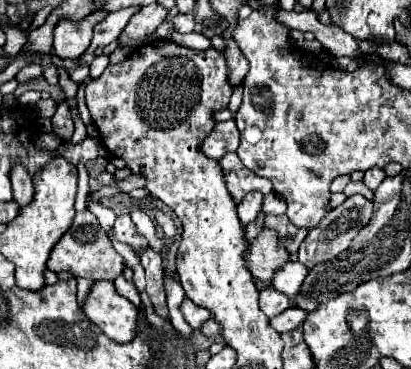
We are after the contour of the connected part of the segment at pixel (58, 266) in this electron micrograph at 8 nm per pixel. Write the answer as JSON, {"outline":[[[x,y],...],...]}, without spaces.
{"outline":[[[83,210],[83,212],[75,214],[71,228],[53,246],[51,256],[47,260],[47,268],[53,272],[65,270],[65,272],[73,274],[75,278],[83,276],[89,280],[115,280],[125,268],[125,260],[121,254],[115,252],[111,240],[107,238],[107,232],[101,228],[99,220],[89,210]]]}

